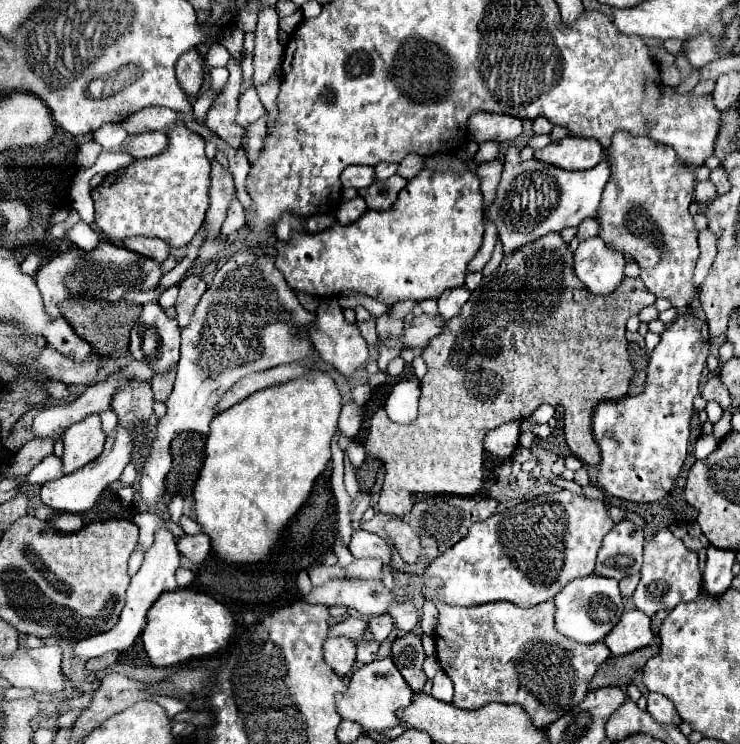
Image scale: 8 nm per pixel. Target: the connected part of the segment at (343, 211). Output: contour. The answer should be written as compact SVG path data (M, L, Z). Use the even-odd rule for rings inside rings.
M356 196L356 198L344 202L344 204L338 208L338 212L336 212L336 220L338 220L338 224L346 226L346 224L356 222L366 210L368 210L366 202L364 202L360 196Z

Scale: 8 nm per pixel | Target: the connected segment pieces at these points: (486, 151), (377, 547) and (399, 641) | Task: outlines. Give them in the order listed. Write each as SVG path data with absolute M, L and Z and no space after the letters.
M484 142L476 154L476 162L490 162L490 160L496 160L500 154L500 144L496 142Z
M356 530L350 538L350 544L348 544L350 552L354 558L366 558L366 556L376 556L380 558L386 566L390 562L390 550L392 546L376 536L376 534L370 534L370 532L364 532L364 530Z
M408 632L408 634L394 640L392 660L414 692L420 692L426 684L426 676L424 676L424 670L422 670L424 658L426 658L426 654L424 654L420 636Z

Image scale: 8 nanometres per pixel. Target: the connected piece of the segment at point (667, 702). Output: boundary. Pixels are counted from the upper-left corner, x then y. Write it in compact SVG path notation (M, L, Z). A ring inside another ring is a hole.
M652 692L648 694L648 712L660 724L670 724L676 728L682 724L678 710L672 706L672 700L662 694L652 694Z

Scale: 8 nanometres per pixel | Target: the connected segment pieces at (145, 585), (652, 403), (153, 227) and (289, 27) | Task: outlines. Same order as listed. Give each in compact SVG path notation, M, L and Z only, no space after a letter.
M160 528L160 530L156 532L156 536L154 536L152 548L144 554L144 562L142 562L138 574L132 578L132 582L130 582L130 586L128 586L126 606L124 606L124 610L122 610L122 614L120 614L118 624L116 624L112 630L104 632L104 634L96 634L96 636L92 636L92 638L80 640L80 642L76 644L76 648L74 648L76 658L90 660L90 658L104 656L104 654L110 652L110 650L122 652L122 650L130 648L130 646L134 644L134 640L138 638L138 634L144 630L144 626L146 626L146 614L148 614L148 610L152 608L152 604L154 604L164 592L172 592L172 590L178 588L178 586L176 586L176 580L174 580L174 572L176 572L178 566L180 566L180 558L178 558L178 550L176 550L176 540L174 540L174 536L172 536L166 528Z
M692 312L688 316L680 316L664 330L660 344L650 354L648 380L643 392L630 398L598 404L594 412L594 438L600 446L602 456L598 464L598 484L596 484L600 490L628 502L656 502L668 494L688 452L692 400L698 394L704 362L710 354L708 350L710 336L706 322L698 320L696 314Z
M176 122L168 128L168 146L156 156L134 160L130 166L120 168L104 178L104 182L94 188L92 200L96 208L96 228L110 242L122 242L128 236L150 236L160 238L172 248L184 248L200 230L206 210L210 206L210 160L204 154L204 138L192 132L184 122Z
M296 12L296 14L292 14L292 16L288 16L288 18L282 18L280 20L280 28L284 30L284 32L288 32L288 34L292 34L296 28L298 28L298 24L300 24L300 20L302 20L302 12Z

